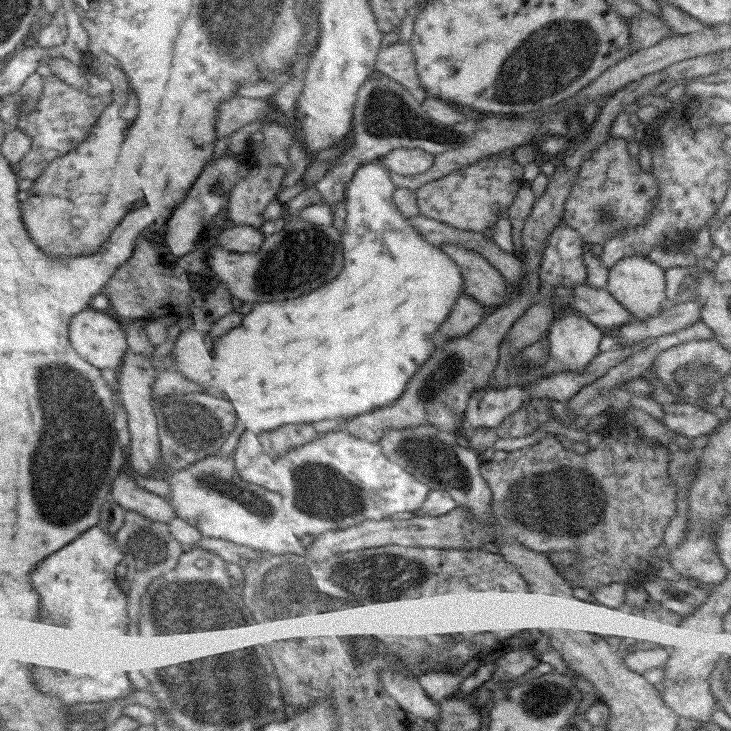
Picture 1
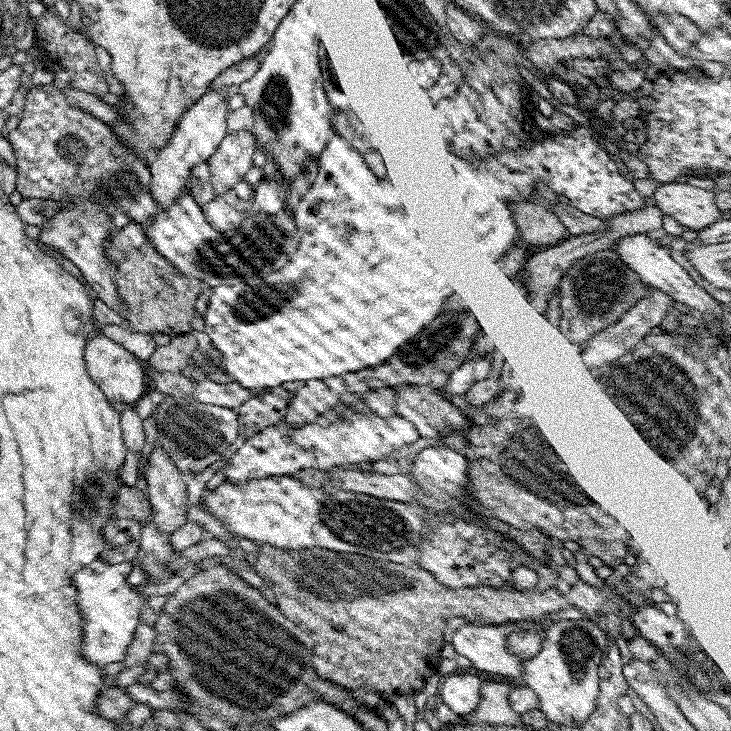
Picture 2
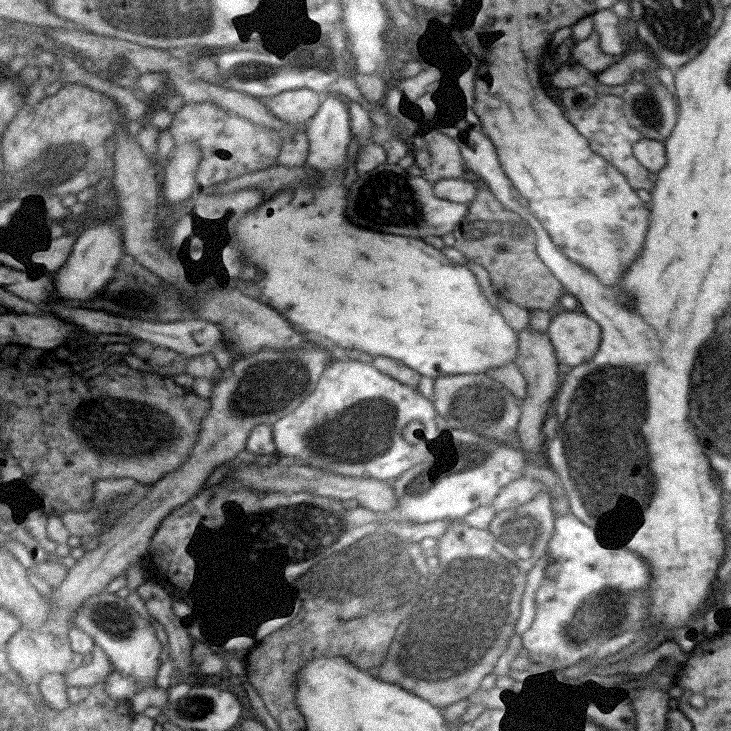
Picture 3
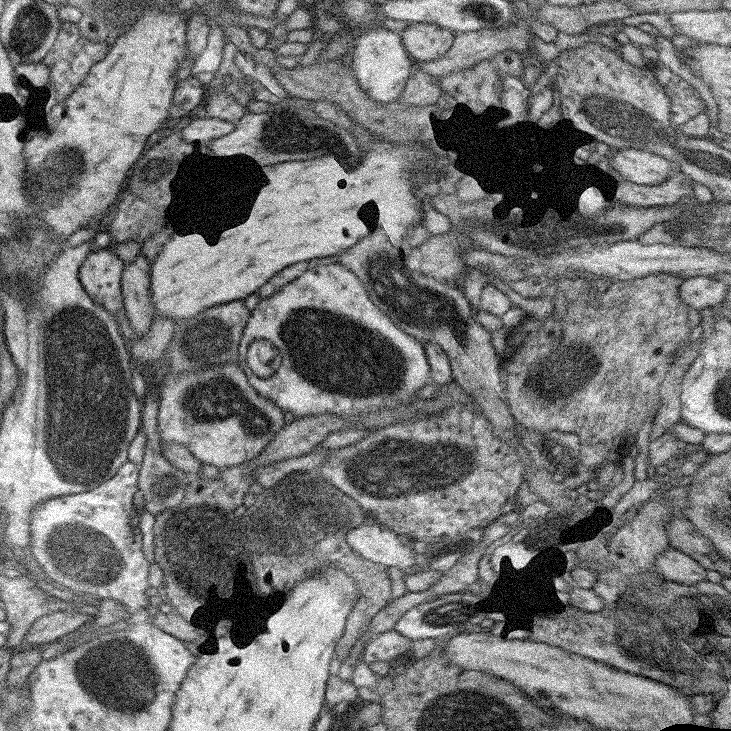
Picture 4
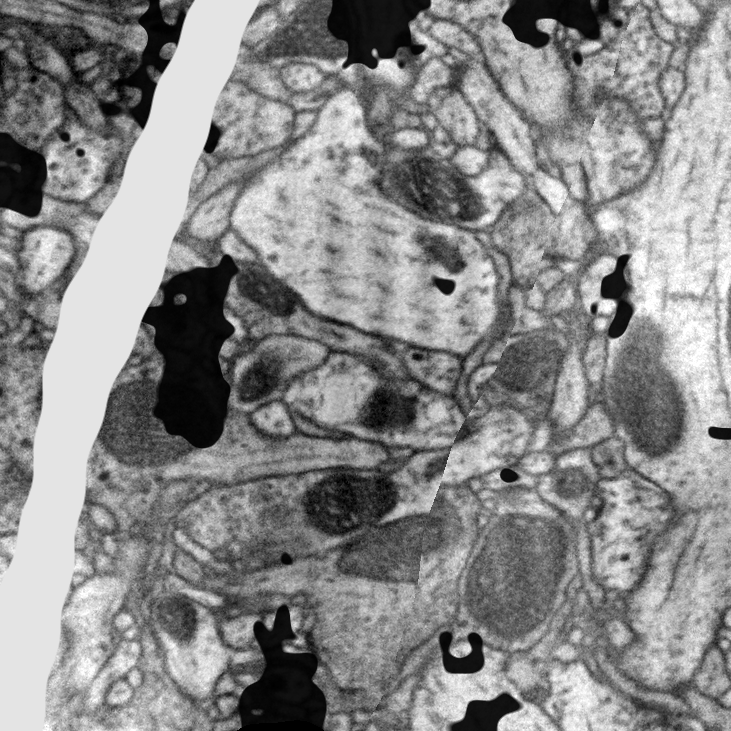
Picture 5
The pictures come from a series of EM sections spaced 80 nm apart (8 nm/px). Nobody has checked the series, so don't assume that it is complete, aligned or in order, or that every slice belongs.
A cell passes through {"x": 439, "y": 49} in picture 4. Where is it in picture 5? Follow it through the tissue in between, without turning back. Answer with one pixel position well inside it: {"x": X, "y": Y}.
{"x": 300, "y": 78}

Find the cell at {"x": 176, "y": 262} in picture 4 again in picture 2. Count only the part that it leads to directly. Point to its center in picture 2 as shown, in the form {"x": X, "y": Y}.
{"x": 374, "y": 268}

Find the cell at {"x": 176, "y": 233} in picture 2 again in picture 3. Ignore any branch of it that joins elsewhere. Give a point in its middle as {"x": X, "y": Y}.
{"x": 386, "y": 199}

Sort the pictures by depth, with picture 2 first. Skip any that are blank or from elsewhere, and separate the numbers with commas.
2, 5, 1, 3, 4

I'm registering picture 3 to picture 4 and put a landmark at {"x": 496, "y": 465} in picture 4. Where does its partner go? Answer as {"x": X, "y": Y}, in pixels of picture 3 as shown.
{"x": 178, "y": 528}

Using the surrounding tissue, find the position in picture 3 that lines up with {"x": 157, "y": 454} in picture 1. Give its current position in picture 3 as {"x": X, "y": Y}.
{"x": 517, "y": 440}

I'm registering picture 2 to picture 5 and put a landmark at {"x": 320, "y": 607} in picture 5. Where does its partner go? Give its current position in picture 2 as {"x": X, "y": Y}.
{"x": 432, "y": 622}

